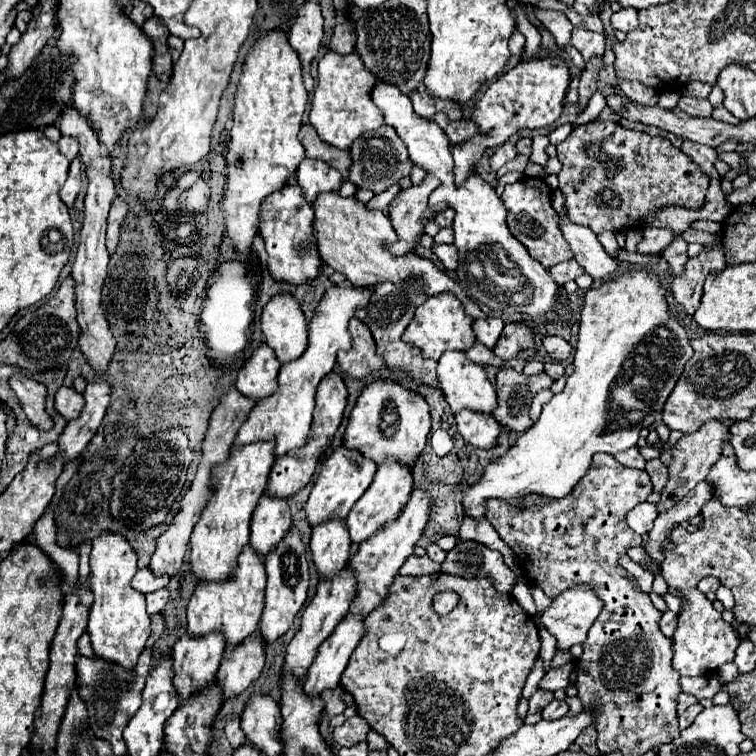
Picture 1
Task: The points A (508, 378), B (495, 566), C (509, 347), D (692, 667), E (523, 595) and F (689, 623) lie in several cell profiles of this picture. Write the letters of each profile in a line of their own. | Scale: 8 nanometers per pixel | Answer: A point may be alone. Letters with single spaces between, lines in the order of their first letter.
A
B
C
D F
E

